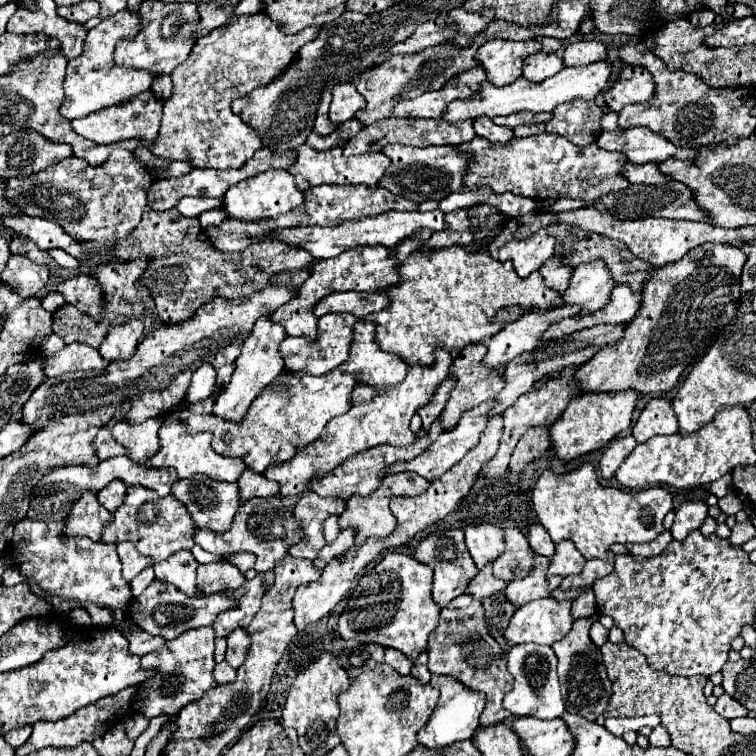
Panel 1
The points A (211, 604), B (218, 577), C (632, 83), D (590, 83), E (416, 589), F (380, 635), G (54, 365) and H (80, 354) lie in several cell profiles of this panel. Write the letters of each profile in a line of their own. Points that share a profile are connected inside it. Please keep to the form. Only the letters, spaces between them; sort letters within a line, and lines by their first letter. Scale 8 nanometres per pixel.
A
B
C
D
E F
G H

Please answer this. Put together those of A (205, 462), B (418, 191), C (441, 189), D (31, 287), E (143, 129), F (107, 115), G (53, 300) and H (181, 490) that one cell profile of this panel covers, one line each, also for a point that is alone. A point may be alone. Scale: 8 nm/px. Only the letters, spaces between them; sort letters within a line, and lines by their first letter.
A
B C
D
E F
G
H

